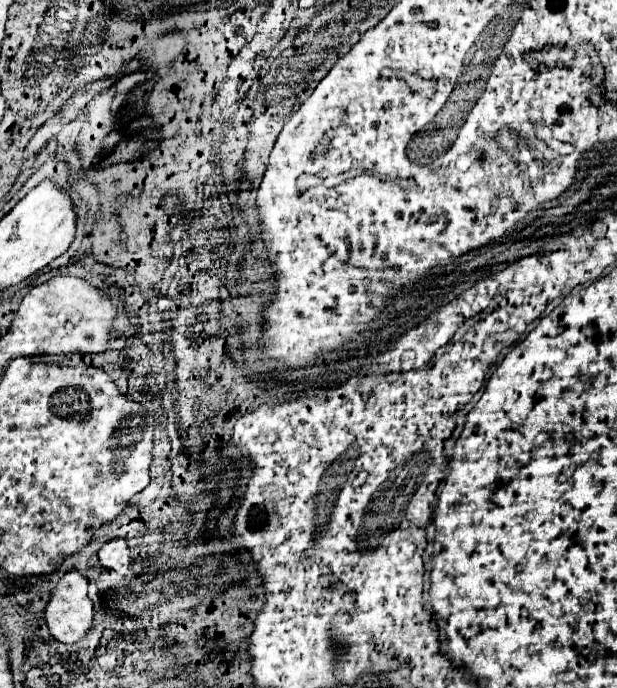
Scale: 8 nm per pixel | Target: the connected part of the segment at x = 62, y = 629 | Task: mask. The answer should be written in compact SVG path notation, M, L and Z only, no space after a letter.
M70 568L64 574L64 580L58 580L56 588L52 590L52 596L44 608L44 620L48 624L50 634L58 640L58 642L66 642L72 644L76 640L80 640L86 630L92 628L92 620L94 620L94 606L88 598L88 578L82 576L76 568Z

